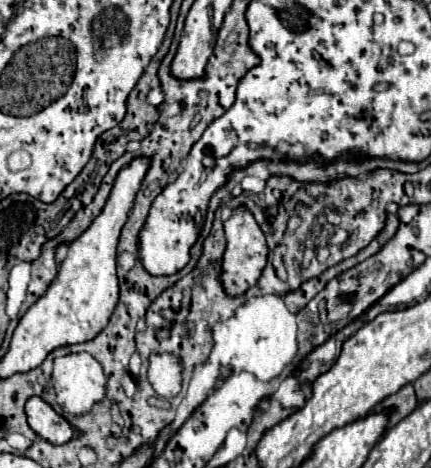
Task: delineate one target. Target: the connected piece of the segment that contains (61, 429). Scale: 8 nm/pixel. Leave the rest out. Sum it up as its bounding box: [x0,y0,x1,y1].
[25,397,75,445]

